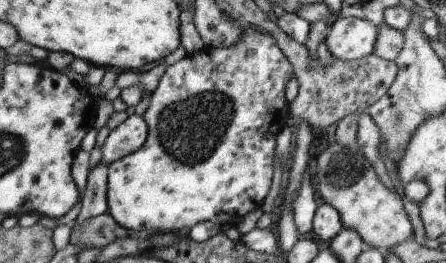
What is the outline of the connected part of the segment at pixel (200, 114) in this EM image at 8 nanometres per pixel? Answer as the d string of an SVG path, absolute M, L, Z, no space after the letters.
M246 23L244 26L244 34L242 38L228 46L228 48L208 48L202 46L200 50L195 51L193 54L185 54L185 56L178 62L168 65L164 74L156 87L153 87L148 106L141 115L147 124L148 134L146 140L142 142L142 146L138 150L134 150L132 154L126 154L120 160L114 160L112 164L108 165L107 178L106 178L106 210L107 213L113 218L118 226L124 229L134 230L158 230L160 233L168 232L186 232L191 229L196 223L210 221L216 225L226 224L229 227L236 227L242 221L244 214L256 210L262 206L264 196L266 196L274 168L272 168L272 158L274 156L273 150L276 144L276 136L278 132L285 126L289 114L289 105L286 104L284 98L284 88L288 84L288 80L292 78L292 66L288 59L282 54L282 51L276 46L274 38L268 33L259 30L252 24Z

